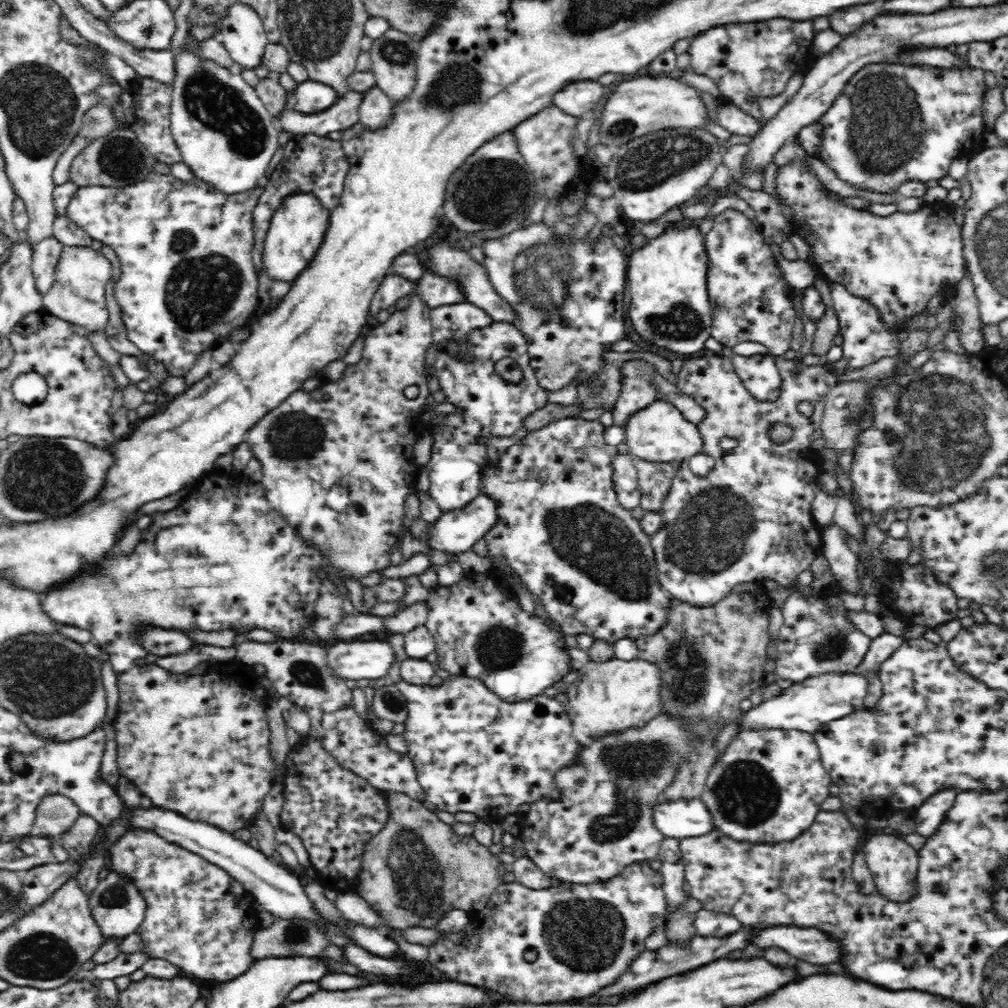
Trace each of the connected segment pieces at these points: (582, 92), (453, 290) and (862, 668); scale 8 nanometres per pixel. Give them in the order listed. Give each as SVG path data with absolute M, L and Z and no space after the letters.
M579 80L568 84L554 97L553 104L566 114L580 117L593 110L604 96L604 86L598 80Z
M428 271L411 281L411 285L411 295L431 309L463 300L454 280L448 280L447 277L438 278Z
M881 632L876 637L870 638L868 648L863 654L863 659L857 664L855 672L866 674L877 672L881 664L899 647L905 639L890 632Z

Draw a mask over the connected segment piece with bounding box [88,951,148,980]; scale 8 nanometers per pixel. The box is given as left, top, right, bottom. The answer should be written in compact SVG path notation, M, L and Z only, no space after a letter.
M120 952L118 956L107 961L94 962L94 966L88 971L89 974L99 980L101 978L114 979L121 975L130 975L140 968L142 961L148 957L148 952L134 952L126 954Z

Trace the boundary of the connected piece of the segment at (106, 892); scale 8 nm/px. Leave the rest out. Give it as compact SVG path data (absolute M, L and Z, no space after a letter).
M110 871L110 874L100 880L92 898L89 899L90 910L95 918L96 924L100 926L104 936L118 936L125 938L131 933L136 932L143 918L147 907L146 899L140 892L136 880L125 874L125 872Z

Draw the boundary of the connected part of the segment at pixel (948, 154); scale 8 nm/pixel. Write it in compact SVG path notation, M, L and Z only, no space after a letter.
M878 61L862 65L842 87L840 96L821 116L824 126L820 158L838 177L856 188L892 193L908 180L939 180L948 175L954 160L974 150L986 132L984 98L988 92L983 70L944 70L928 66L905 67Z

